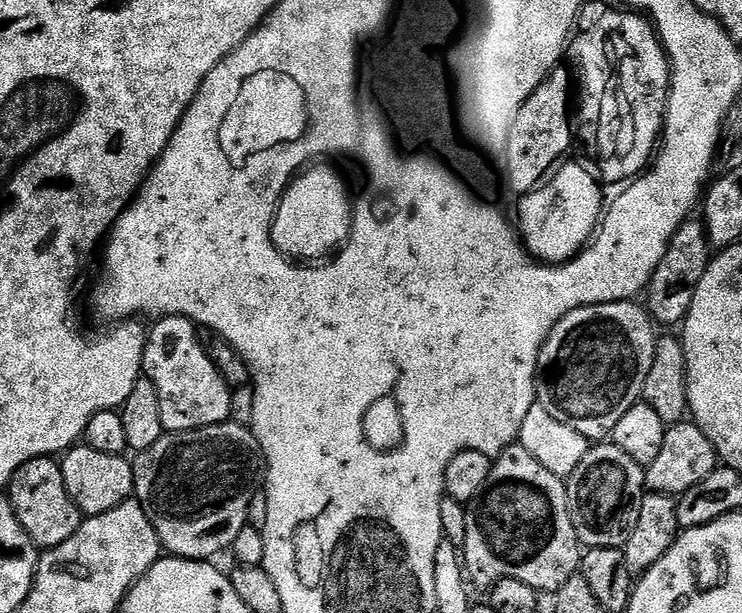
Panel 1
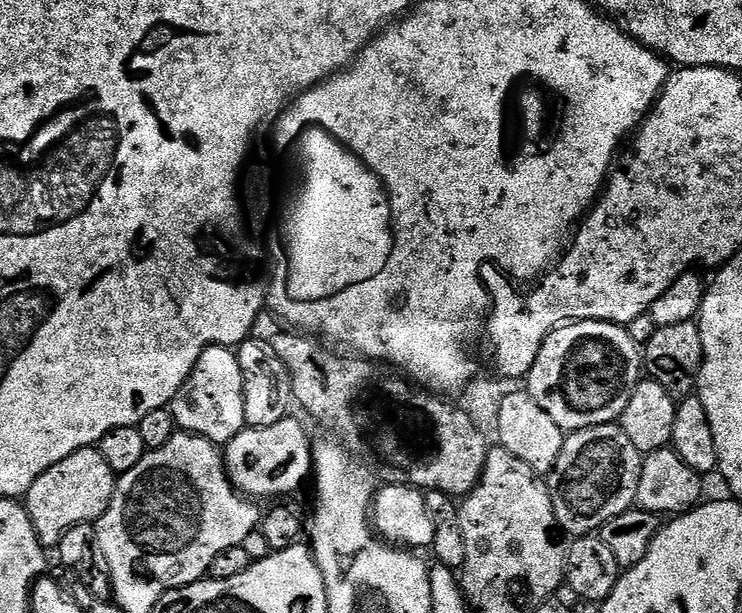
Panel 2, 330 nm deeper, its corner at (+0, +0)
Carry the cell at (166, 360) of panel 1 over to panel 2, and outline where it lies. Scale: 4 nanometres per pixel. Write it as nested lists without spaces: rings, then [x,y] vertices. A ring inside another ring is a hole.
[[[215,344],[202,350],[202,358],[190,370],[186,382],[178,390],[170,405],[176,427],[182,432],[192,432],[217,446],[226,446],[246,426],[246,398],[244,397],[244,383],[242,382],[242,366],[238,366],[238,358],[231,347]]]

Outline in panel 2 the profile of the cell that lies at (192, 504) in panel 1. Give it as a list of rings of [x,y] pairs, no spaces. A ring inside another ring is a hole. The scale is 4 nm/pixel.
[[[289,414],[282,422],[274,422],[274,426],[245,426],[223,449],[224,471],[232,479],[236,491],[249,498],[260,501],[271,496],[288,496],[303,486],[307,476],[309,479],[313,471],[313,447],[303,422]]]

